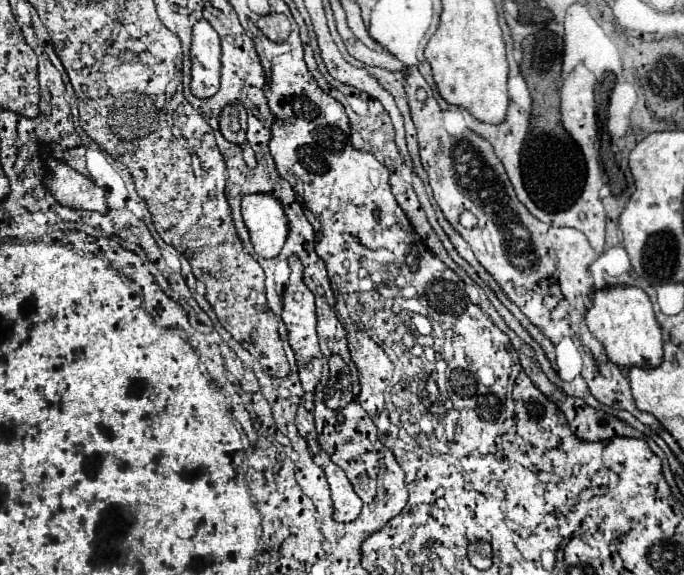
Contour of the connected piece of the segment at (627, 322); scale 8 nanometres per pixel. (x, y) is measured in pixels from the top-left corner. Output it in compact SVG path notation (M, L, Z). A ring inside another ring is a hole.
M608 286L602 290L594 290L592 306L586 312L586 324L590 332L604 344L608 358L620 368L624 366L654 368L662 362L664 338L652 310L652 302L642 288Z

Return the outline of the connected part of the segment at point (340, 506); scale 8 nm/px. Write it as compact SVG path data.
M328 462L324 466L324 472L326 472L328 484L330 484L330 492L332 492L334 518L336 518L336 521L343 523L355 520L361 511L362 501L352 488L350 480L332 462Z

